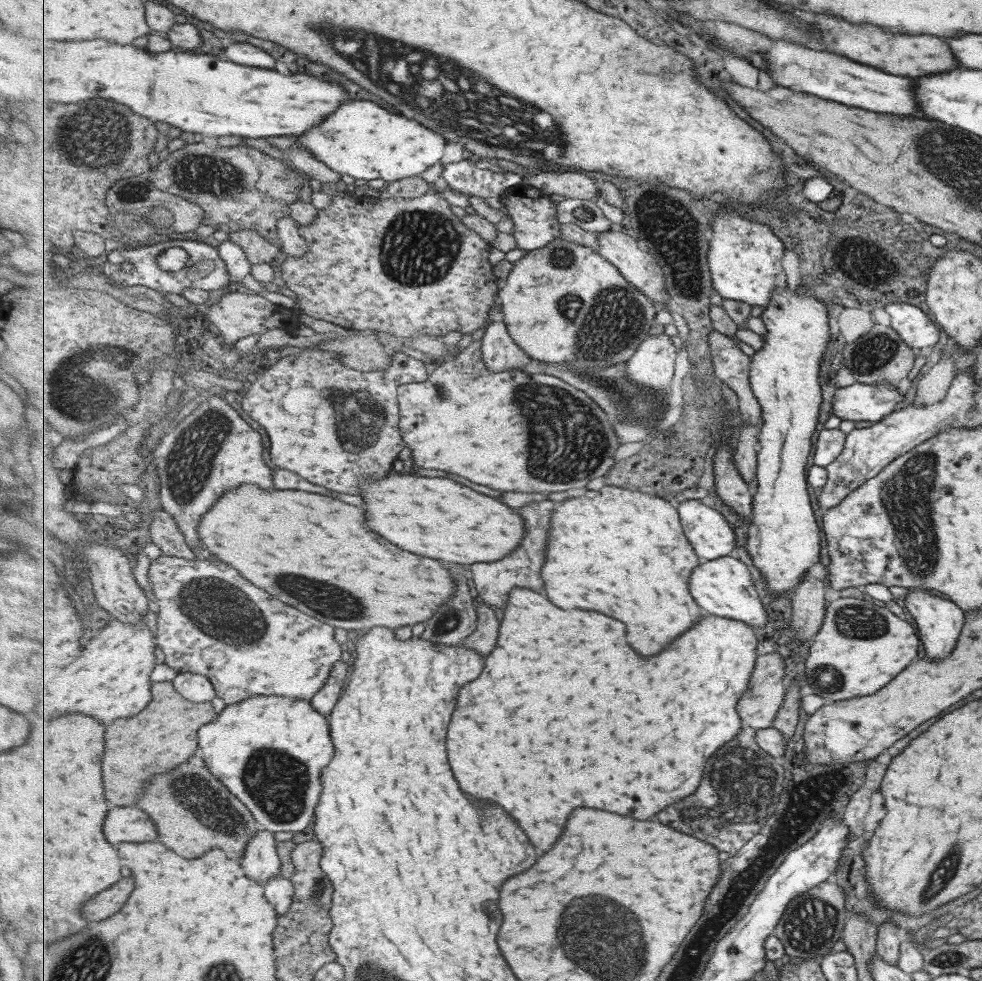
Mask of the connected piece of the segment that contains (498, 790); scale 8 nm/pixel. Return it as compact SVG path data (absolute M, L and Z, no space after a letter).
M515 588L501 624L501 640L491 652L491 658L487 658L485 672L477 680L473 680L473 684L461 690L461 700L453 716L453 724L449 726L449 758L453 770L457 772L457 780L461 780L461 788L465 788L465 794L475 804L497 804L503 806L507 812L513 812L513 818L521 824L521 828L525 828L525 832L529 832L533 844L537 844L537 848L545 852L555 846L565 830L565 824L569 822L571 812L581 806L649 820L681 798L695 794L701 786L707 760L720 747L741 734L745 726L740 715L740 700L749 690L749 682L756 670L759 656L757 644L759 640L755 636L755 630L747 622L707 613L707 618L703 618L697 628L691 628L691 632L681 636L681 640L675 640L665 652L645 662L645 658L641 658L627 644L627 626L623 622L589 610L561 610L551 600L533 590L529 592L525 588Z

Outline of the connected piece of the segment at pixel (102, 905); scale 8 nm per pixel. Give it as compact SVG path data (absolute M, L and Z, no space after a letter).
M123 878L121 884L115 884L111 890L101 892L101 896L89 900L89 904L85 904L85 918L95 920L95 922L103 922L111 916L115 916L125 902L129 900L129 896L135 890L135 878Z

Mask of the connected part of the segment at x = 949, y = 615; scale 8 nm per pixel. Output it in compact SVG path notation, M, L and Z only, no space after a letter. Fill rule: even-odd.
M909 588L903 602L915 620L917 634L919 634L918 642L922 644L923 652L925 652L924 658L929 661L941 661L945 656L949 656L949 652L955 648L959 630L961 630L963 620L965 620L964 612L957 608L953 602L931 596L923 588Z

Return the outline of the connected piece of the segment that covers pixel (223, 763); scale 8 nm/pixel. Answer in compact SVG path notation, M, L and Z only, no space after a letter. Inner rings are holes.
M255 696L226 706L212 723L199 732L200 748L211 772L256 816L264 830L271 832L305 832L316 818L323 782L321 772L333 760L336 745L332 726L324 713L317 712L309 700L289 696Z

